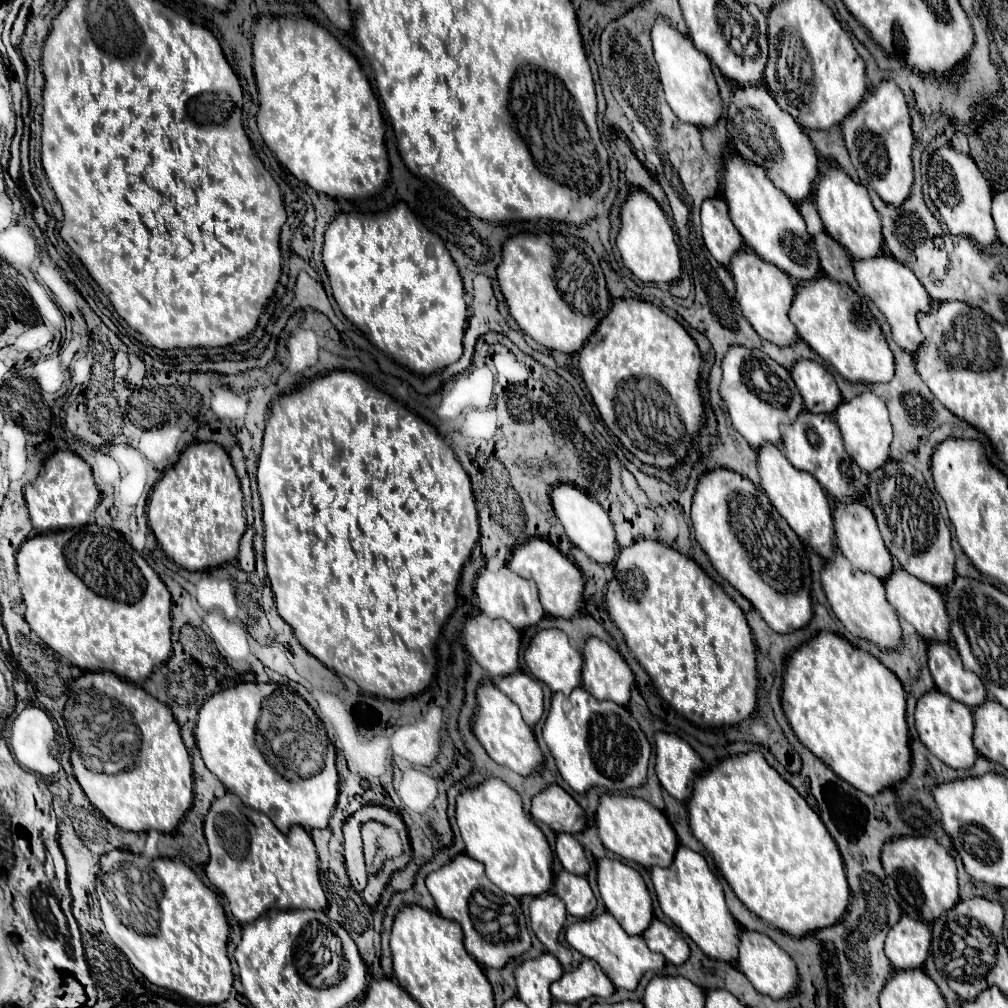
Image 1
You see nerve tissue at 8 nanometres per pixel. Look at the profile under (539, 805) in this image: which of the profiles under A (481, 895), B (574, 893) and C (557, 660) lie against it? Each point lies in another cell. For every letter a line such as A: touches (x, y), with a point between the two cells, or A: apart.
A: apart
B: apart
C: apart

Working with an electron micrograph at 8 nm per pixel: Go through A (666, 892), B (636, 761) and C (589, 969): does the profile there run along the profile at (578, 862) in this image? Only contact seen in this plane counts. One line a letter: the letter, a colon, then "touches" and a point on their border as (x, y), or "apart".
A: apart
B: apart
C: apart

